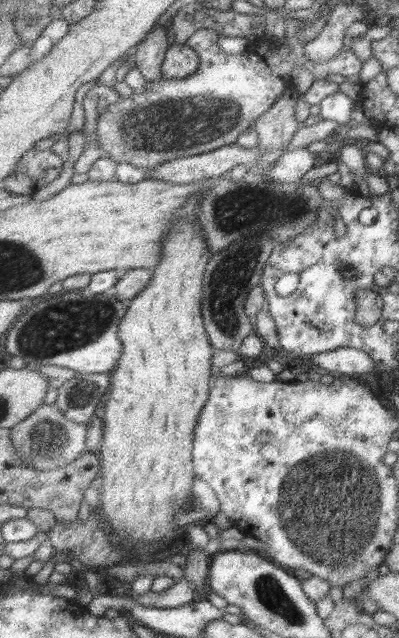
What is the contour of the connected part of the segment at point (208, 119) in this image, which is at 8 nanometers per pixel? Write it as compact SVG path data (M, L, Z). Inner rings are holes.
M285 20L278 29L276 35L270 38L259 38L248 44L245 52L241 54L228 54L219 45L220 36L212 29L203 28L189 38L186 43L191 46L201 58L201 66L195 74L187 78L167 78L159 82L145 83L145 90L141 93L133 93L129 97L119 97L114 104L108 106L106 112L99 114L97 124L97 136L99 145L103 148L105 157L115 159L119 163L131 163L139 168L155 167L159 164L195 156L211 150L217 150L222 146L233 144L243 132L254 126L259 117L262 117L270 106L277 101L286 88L291 85L290 72L293 68L305 68L313 75L314 80L326 78L327 74L340 74L343 77L358 74L361 70L361 60L347 48L342 48L334 58L329 58L323 64L316 64L307 58L305 54L306 42L298 38L299 31L308 26L303 20ZM287 49L287 55L282 58L279 50Z

